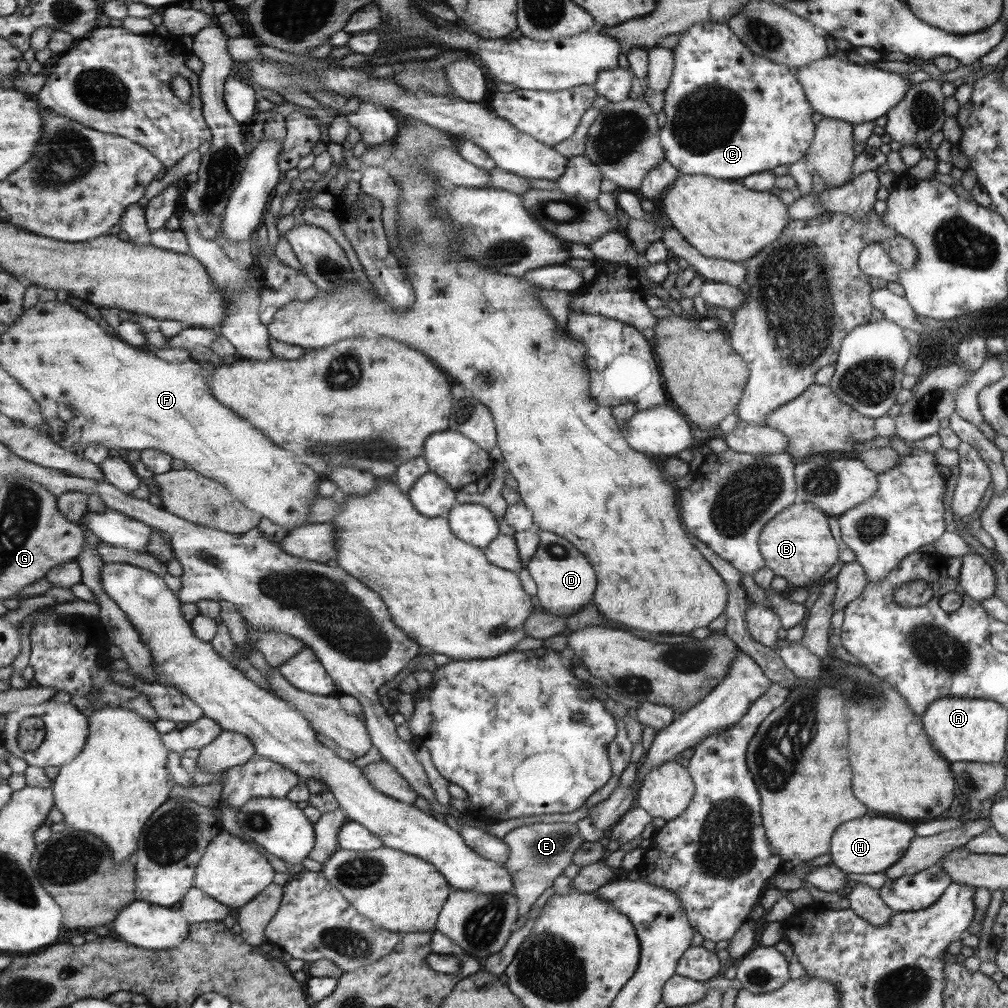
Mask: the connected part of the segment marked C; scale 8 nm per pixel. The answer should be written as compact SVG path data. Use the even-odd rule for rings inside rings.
M718 22L694 24L688 30L680 33L679 43L672 50L675 54L675 70L671 76L670 86L664 91L665 103L663 112L666 114L666 123L660 128L659 139L664 149L665 160L668 160L674 168L677 168L679 173L705 175L721 180L740 181L747 176L759 175L764 170L773 171L780 164L791 165L792 162L797 162L804 154L807 154L808 148L812 144L812 138L815 138L814 120L812 120L814 109L803 88L803 84L797 79L795 70L789 69L787 65L776 64L775 61L768 60L767 57L753 53L739 39L739 36L736 36L736 33L732 32L728 24Z

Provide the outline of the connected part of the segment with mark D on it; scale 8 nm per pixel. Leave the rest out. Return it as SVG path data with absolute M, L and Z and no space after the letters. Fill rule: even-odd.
M535 524L531 529L539 536L538 550L525 569L538 586L537 597L540 600L540 610L566 618L576 615L578 611L584 610L588 602L592 602L592 594L596 590L594 568L568 540L558 538L553 532L540 530Z

